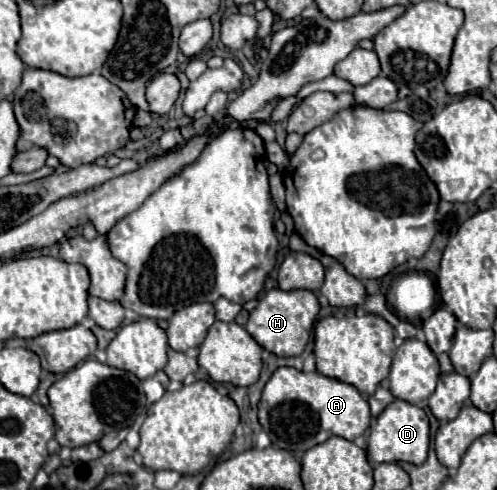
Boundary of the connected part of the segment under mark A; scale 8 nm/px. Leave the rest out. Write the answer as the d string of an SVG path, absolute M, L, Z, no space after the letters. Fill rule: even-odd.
M279 367L263 387L257 405L257 419L275 447L285 451L307 451L333 435L357 439L371 423L367 399L349 383L325 377L321 373L305 373L293 367Z

